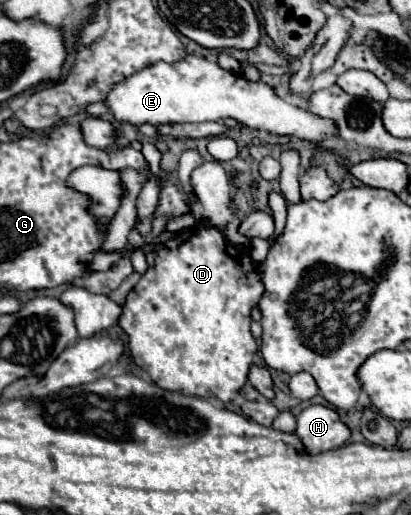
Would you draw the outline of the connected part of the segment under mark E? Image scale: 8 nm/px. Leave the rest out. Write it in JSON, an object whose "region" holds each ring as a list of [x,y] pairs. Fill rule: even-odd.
{"region":[[[192,53],[186,55],[182,61],[160,61],[126,77],[126,81],[114,85],[104,103],[116,121],[126,121],[132,125],[202,123],[230,117],[256,131],[300,137],[314,143],[320,143],[324,137],[338,137],[338,125],[334,125],[334,121],[286,103],[264,81],[252,83],[242,75],[222,69],[216,61]]]}

